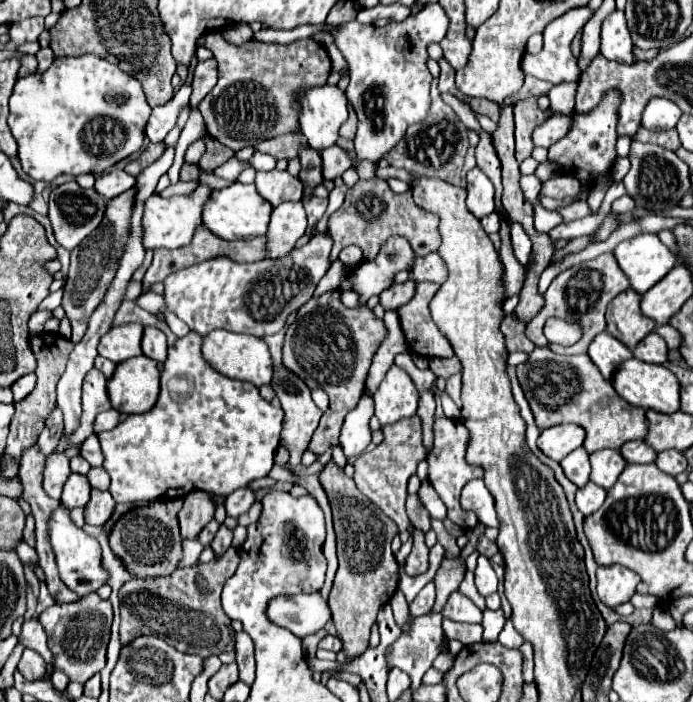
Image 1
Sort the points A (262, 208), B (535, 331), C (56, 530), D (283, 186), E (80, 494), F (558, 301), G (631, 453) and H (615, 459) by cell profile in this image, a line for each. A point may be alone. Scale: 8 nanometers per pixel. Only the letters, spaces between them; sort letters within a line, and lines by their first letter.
A
B F
C
D
E
G
H

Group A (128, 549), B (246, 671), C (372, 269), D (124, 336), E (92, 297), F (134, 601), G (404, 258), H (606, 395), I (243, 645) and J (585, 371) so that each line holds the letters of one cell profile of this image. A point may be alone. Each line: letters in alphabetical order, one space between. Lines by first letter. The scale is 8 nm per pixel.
A
B I
C G
D
E
F
H J

